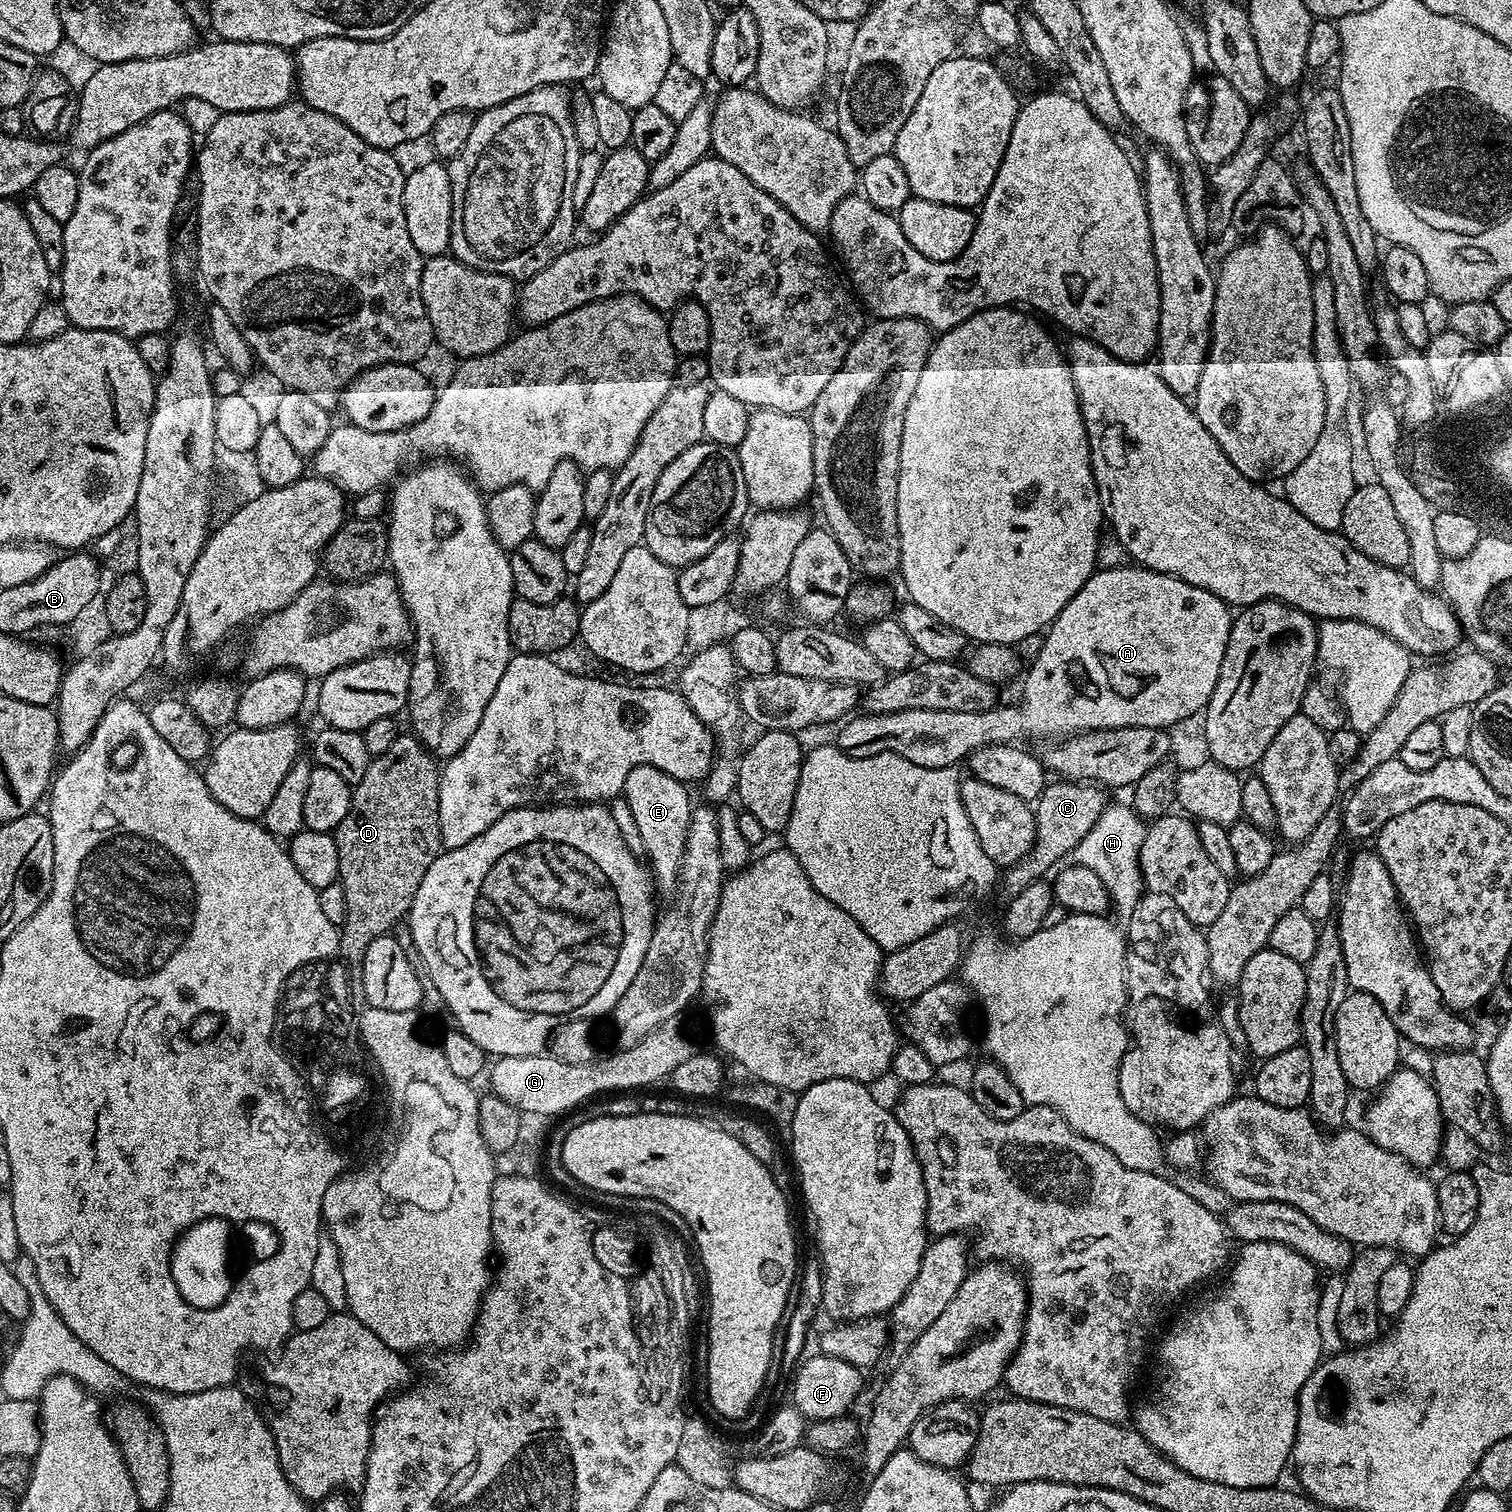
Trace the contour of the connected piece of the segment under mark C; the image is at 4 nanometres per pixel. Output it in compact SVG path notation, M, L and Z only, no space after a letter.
M1055 782L1045 787L1040 799L1035 801L1036 813L1036 841L1028 854L1020 859L1019 864L1011 865L1008 872L1003 873L1002 888L1004 884L1005 897L1011 898L1026 890L1032 880L1047 877L1061 863L1063 856L1071 857L1082 838L1094 829L1099 816L1106 807L1106 795L1103 787L1091 782Z

